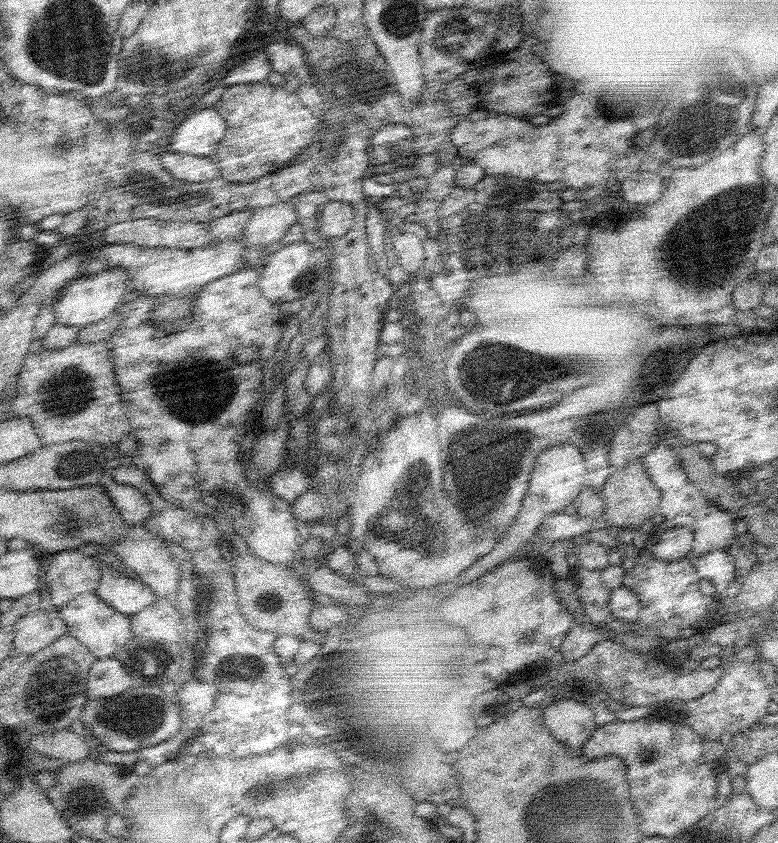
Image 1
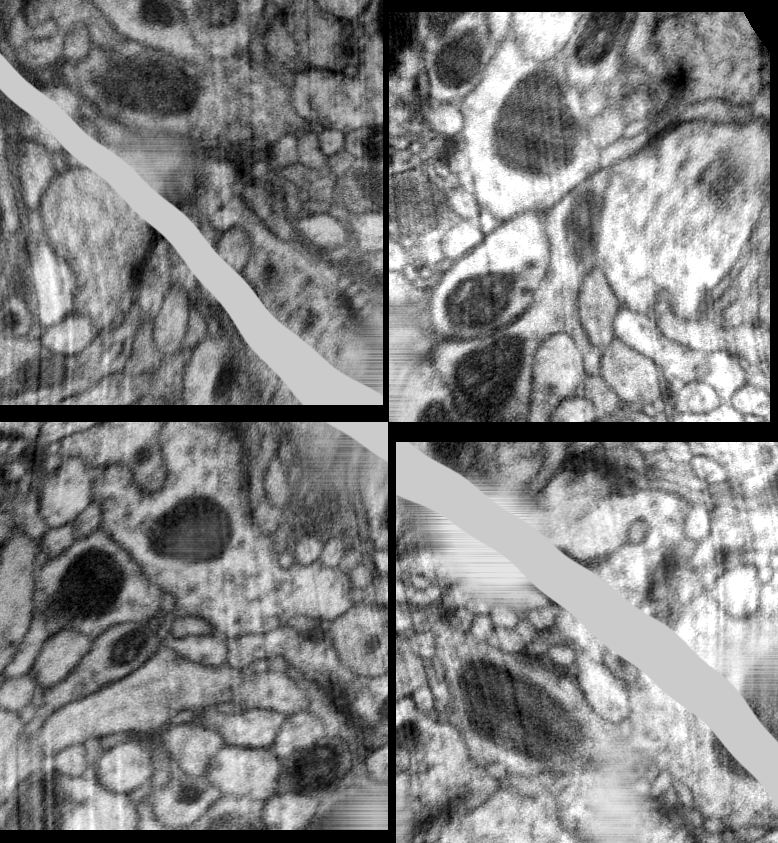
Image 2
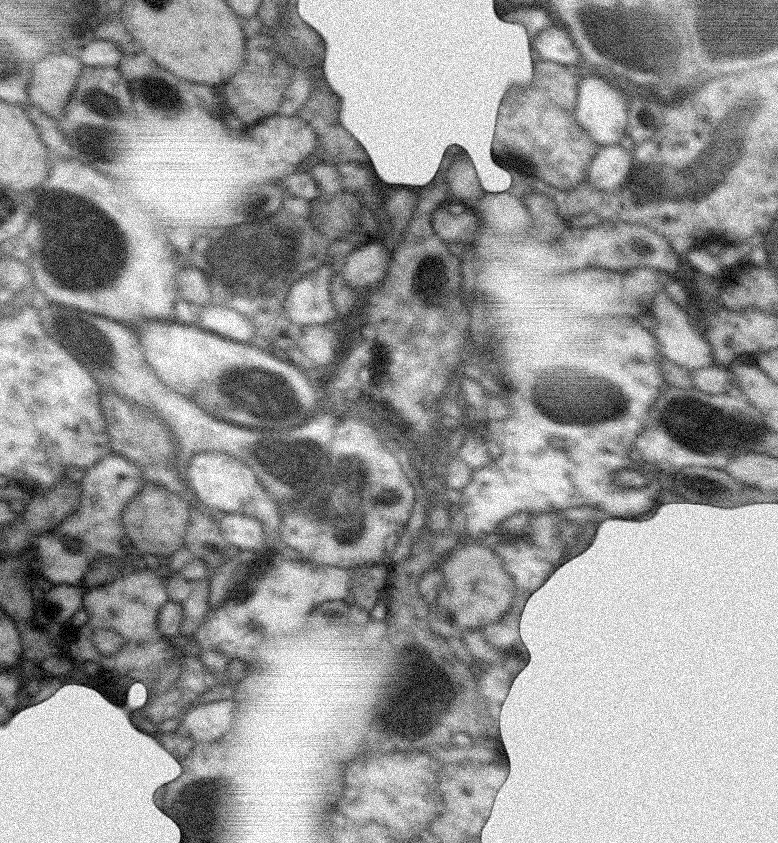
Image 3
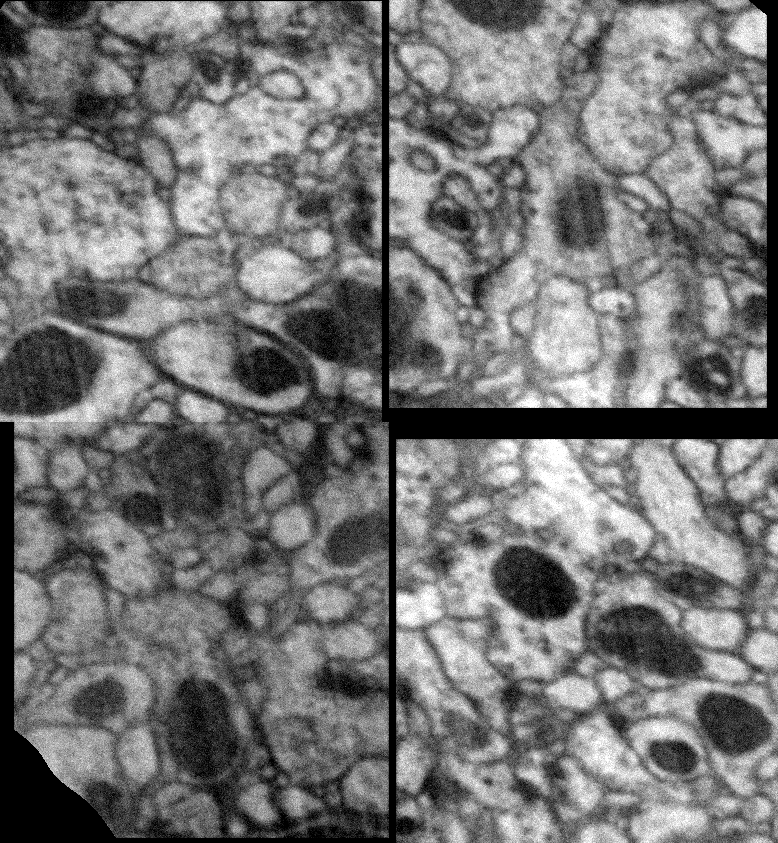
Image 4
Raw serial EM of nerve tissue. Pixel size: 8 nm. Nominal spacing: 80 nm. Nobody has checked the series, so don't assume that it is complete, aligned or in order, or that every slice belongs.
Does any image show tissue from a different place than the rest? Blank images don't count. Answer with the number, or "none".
none

